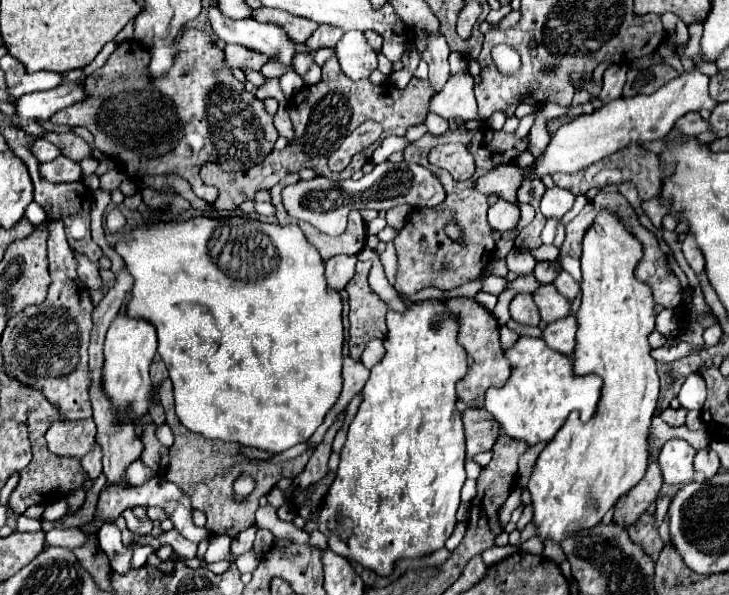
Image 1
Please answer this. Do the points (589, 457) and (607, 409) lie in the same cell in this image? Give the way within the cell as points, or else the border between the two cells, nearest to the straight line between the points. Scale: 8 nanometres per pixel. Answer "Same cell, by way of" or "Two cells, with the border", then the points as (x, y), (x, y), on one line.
Same cell, by way of (601, 433)

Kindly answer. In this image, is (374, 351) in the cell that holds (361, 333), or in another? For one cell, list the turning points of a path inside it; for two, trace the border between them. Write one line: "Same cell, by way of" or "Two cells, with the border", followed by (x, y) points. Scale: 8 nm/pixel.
Two cells, with the border (360, 360), (360, 358), (362, 357), (362, 352), (364, 352), (364, 348), (370, 340), (383, 339)

